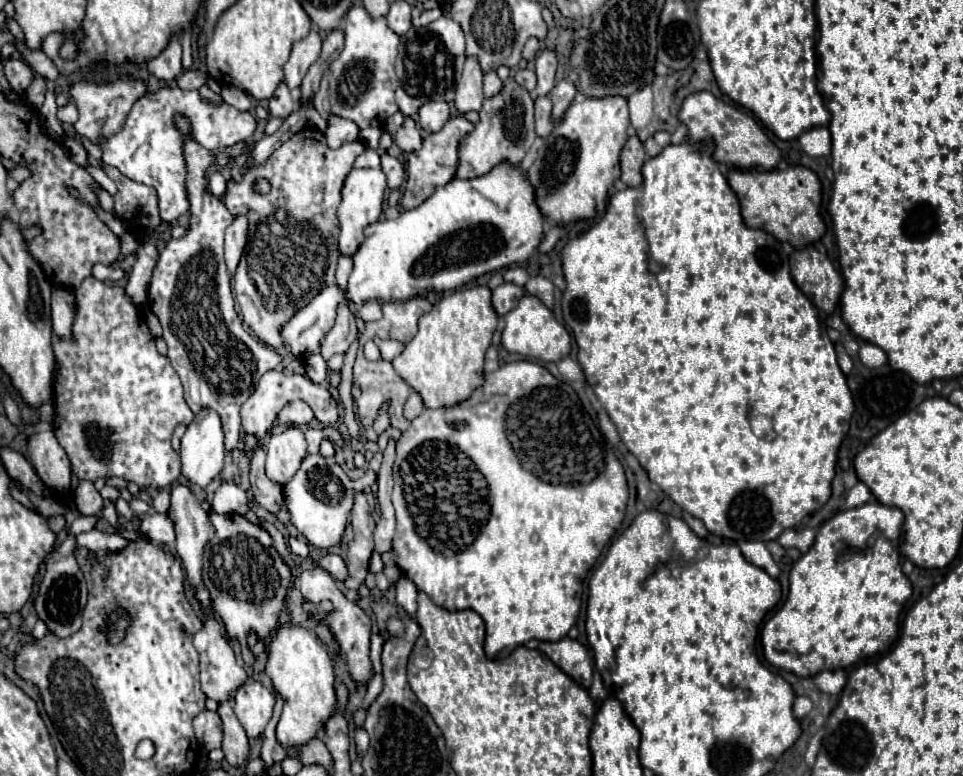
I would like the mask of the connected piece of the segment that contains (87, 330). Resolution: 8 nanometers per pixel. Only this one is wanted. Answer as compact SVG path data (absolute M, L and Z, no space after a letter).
M89 276L75 290L75 304L77 304L77 310L75 310L75 320L71 326L71 338L59 338L59 336L53 338L53 352L57 358L57 368L55 368L55 436L57 436L59 444L65 448L75 476L79 480L89 480L89 482L95 482L97 478L117 476L117 478L135 482L139 488L153 488L153 490L163 490L163 488L177 484L181 478L181 470L179 470L179 454L171 448L171 434L179 424L189 426L195 420L195 414L191 412L191 408L187 406L187 402L183 398L183 386L179 382L175 368L171 366L167 356L161 356L157 352L155 338L151 336L151 332L147 328L145 316L141 314L139 306L129 300L123 286L119 286L119 284L107 286L101 280Z

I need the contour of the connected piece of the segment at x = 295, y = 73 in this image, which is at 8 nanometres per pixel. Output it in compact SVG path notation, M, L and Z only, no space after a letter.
M311 30L307 38L293 44L291 58L285 64L285 84L289 86L289 90L301 86L303 76L307 74L309 66L319 58L319 52L321 52L321 38L315 30Z

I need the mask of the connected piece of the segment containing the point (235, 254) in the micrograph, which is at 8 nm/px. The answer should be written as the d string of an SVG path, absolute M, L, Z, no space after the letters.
M237 216L235 222L225 232L225 262L227 262L227 270L231 276L237 270L245 244L247 244L247 218Z

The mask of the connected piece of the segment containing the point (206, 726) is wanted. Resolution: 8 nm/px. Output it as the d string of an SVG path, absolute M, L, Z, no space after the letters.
M203 710L193 718L193 728L197 740L207 748L221 748L221 738L223 738L223 722L217 712Z

